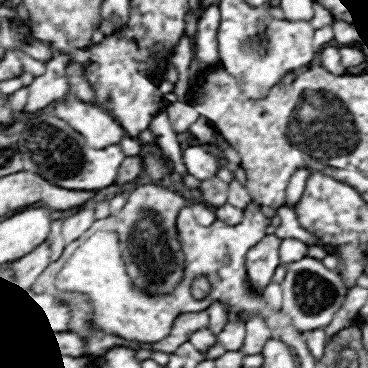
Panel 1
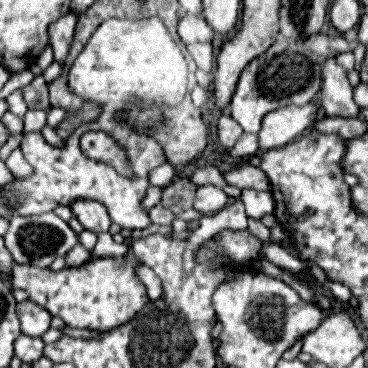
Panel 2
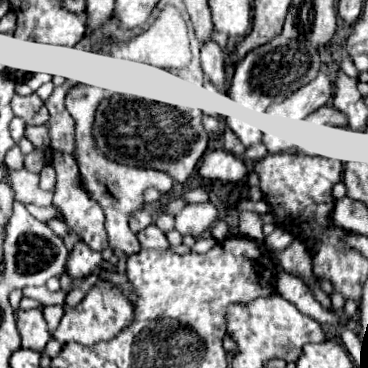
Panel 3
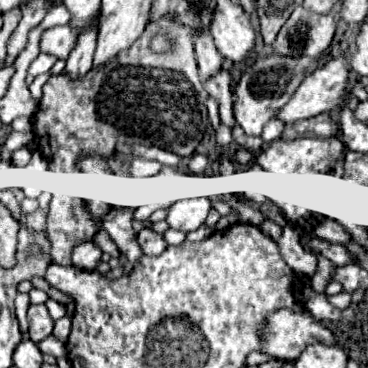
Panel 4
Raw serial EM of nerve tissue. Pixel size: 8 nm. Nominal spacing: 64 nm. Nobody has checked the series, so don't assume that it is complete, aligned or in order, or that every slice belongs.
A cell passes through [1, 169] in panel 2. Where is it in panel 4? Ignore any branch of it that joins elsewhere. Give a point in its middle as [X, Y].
[2, 247]

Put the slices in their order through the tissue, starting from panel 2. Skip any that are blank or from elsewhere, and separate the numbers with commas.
2, 1, 3, 4

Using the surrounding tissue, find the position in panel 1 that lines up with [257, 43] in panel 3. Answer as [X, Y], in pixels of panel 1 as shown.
[46, 184]

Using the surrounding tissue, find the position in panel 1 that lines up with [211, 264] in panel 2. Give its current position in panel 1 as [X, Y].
[232, 119]

